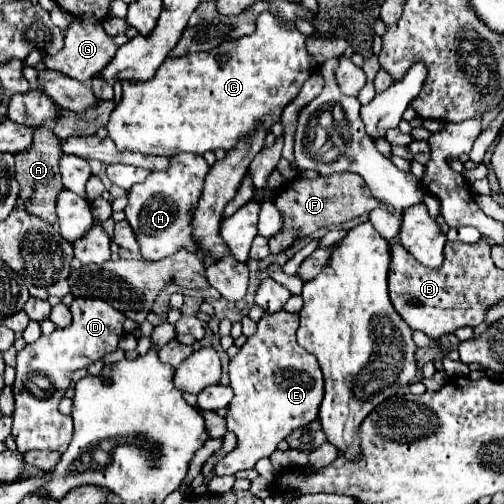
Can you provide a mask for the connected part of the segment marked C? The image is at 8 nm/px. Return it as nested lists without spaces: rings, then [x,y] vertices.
[[[259,14],[255,32],[221,44],[221,50],[199,52],[183,58],[165,60],[157,74],[145,82],[123,82],[123,98],[111,112],[107,132],[121,150],[135,150],[153,156],[175,156],[179,152],[205,154],[215,150],[233,150],[239,140],[251,138],[261,124],[267,132],[279,122],[283,108],[299,94],[303,82],[317,72],[317,62],[305,48],[303,36],[293,22],[283,22],[275,14]]]

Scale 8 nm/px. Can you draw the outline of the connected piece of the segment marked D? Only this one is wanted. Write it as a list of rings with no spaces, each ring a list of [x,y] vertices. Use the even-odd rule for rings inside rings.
[[[75,298],[69,310],[73,314],[73,322],[67,328],[41,336],[19,352],[17,378],[13,384],[13,438],[19,452],[59,450],[63,454],[63,450],[67,450],[73,436],[73,420],[63,416],[57,406],[71,386],[71,374],[117,350],[119,338],[123,336],[123,312],[103,300]]]

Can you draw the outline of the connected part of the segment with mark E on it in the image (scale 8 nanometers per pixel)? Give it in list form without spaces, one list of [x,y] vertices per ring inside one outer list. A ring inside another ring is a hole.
[[[277,312],[277,314],[263,314],[259,328],[253,336],[247,338],[247,342],[239,348],[237,356],[229,364],[229,380],[233,388],[233,400],[229,404],[229,414],[225,416],[227,428],[235,432],[237,436],[237,448],[229,452],[217,466],[215,474],[235,474],[239,470],[249,470],[257,464],[261,458],[269,458],[281,440],[285,440],[293,430],[307,426],[309,422],[317,420],[319,414],[319,402],[323,400],[323,374],[319,370],[317,358],[313,354],[307,354],[307,350],[297,346],[295,332],[299,328],[299,316],[295,312]]]

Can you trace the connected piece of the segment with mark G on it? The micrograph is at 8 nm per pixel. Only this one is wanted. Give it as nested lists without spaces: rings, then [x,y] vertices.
[[[73,20],[71,26],[65,32],[65,46],[55,54],[55,56],[45,56],[43,64],[49,70],[57,70],[69,78],[75,78],[79,82],[87,82],[93,76],[99,74],[99,70],[103,70],[111,58],[115,56],[115,52],[127,42],[129,38],[125,34],[119,36],[107,36],[101,22],[87,22],[87,20]]]

